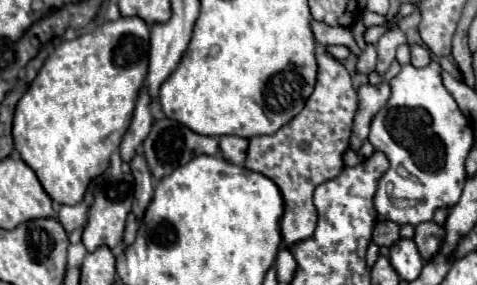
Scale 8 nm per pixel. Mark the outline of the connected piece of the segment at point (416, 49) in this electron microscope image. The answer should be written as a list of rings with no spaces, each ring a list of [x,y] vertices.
[[[411,46],[411,64],[415,68],[423,68],[431,62],[431,56],[429,56],[429,50],[423,48],[423,46]]]

